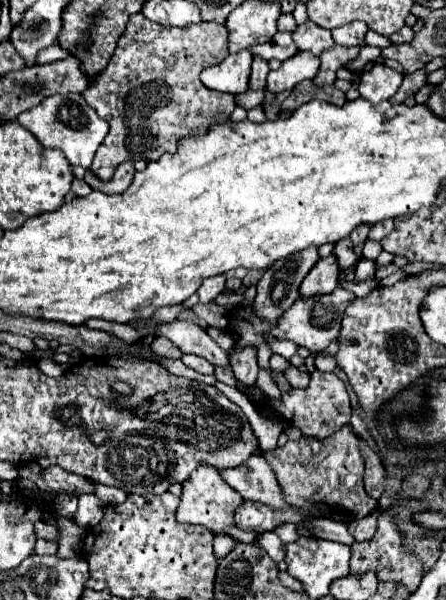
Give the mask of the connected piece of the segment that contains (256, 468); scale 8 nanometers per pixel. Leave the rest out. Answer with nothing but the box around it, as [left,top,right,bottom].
[221,455,289,509]

